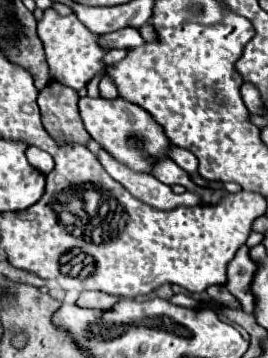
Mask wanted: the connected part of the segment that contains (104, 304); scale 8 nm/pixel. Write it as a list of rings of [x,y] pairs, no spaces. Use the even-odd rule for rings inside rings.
[[[82,292],[78,298],[78,306],[82,308],[94,308],[94,310],[108,310],[112,308],[120,298],[110,296],[110,294],[102,294],[102,292]]]

